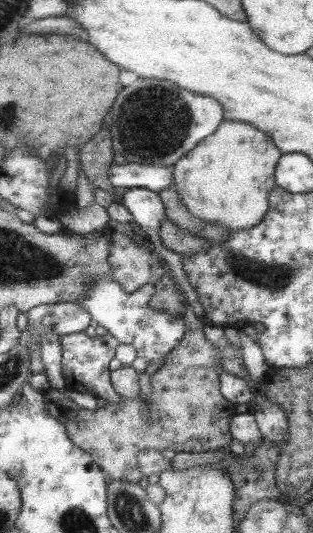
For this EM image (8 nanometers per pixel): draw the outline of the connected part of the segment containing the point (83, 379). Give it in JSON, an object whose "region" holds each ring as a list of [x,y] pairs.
{"region":[[[77,332],[69,335],[61,335],[61,345],[63,345],[63,370],[67,385],[77,392],[93,393],[106,401],[106,403],[119,403],[123,401],[123,396],[115,392],[111,384],[110,364],[116,357],[117,347],[120,340],[113,334],[107,333],[102,336],[91,337],[85,332]]]}

